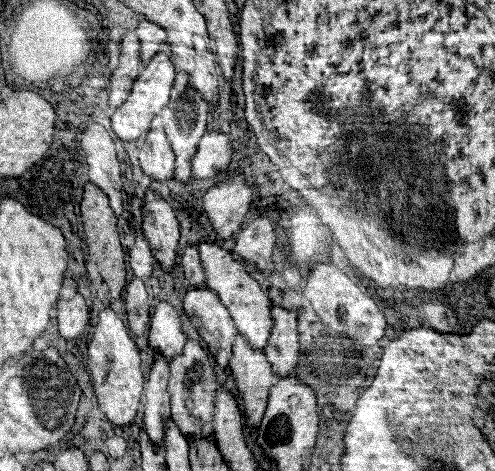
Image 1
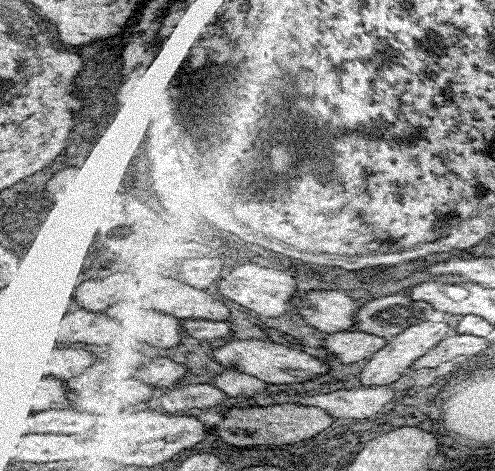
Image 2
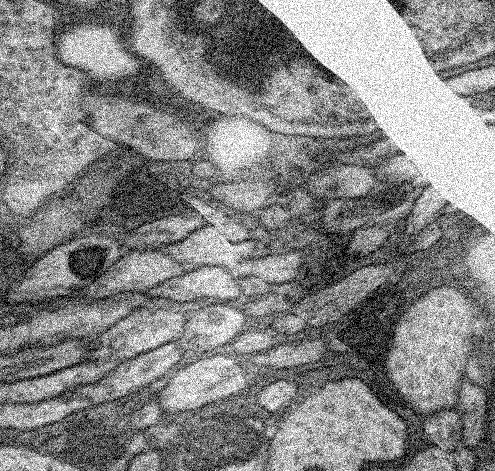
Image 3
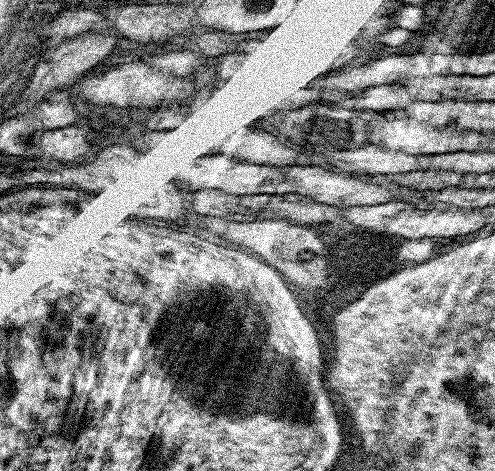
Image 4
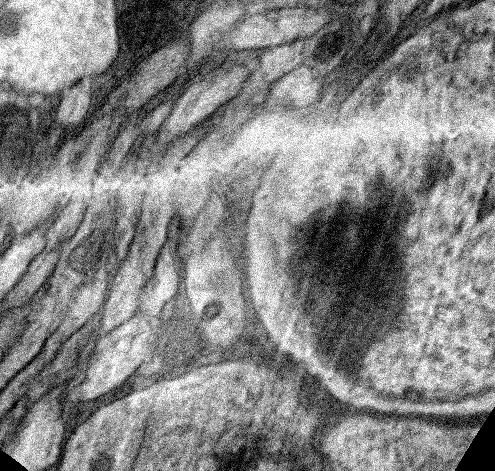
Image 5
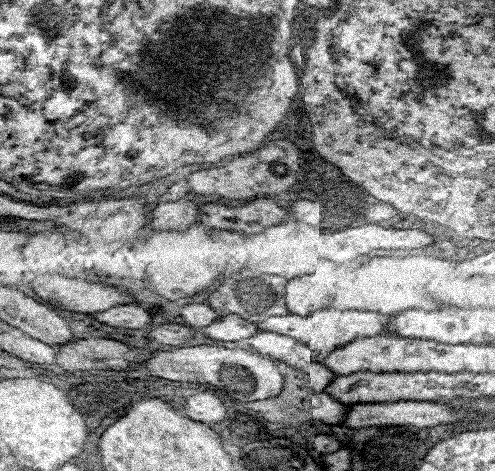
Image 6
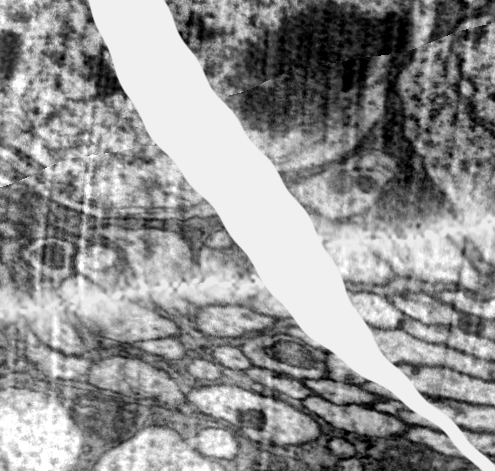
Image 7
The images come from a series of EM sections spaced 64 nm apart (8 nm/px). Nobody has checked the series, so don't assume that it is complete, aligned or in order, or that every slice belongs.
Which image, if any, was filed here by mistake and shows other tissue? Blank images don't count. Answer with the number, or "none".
none

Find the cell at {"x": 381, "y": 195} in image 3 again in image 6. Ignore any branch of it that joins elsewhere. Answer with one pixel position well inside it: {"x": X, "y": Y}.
{"x": 5, "y": 248}

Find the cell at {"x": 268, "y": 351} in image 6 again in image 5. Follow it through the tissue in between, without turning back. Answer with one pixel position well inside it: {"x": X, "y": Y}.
{"x": 0, "y": 280}

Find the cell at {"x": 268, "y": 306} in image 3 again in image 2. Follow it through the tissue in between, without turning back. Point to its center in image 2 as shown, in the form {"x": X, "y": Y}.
{"x": 267, "y": 362}

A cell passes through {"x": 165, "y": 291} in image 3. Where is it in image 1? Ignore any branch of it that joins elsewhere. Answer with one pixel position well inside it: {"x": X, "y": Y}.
{"x": 210, "y": 319}

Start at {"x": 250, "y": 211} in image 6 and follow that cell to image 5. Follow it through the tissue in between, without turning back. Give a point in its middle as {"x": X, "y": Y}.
{"x": 159, "y": 288}

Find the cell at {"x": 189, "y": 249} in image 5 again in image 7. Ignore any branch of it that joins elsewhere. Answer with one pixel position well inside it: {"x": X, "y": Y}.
{"x": 221, "y": 240}

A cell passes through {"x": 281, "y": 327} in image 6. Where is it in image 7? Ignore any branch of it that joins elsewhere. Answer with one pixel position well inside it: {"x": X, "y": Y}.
{"x": 337, "y": 392}

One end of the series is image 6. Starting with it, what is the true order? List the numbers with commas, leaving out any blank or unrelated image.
6, 4, 7, 5, 2, 1, 3

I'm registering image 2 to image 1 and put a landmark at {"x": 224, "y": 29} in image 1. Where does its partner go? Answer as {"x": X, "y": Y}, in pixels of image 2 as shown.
{"x": 466, "y": 264}

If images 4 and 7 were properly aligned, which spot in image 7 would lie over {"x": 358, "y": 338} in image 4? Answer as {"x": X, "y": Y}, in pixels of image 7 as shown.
{"x": 419, "y": 119}

